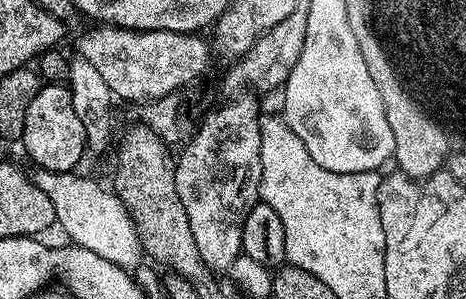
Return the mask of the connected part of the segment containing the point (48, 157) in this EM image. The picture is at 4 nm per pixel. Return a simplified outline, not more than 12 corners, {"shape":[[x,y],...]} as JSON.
{"shape":[[70,87],[28,105],[20,146],[39,170],[68,173],[87,153]]}

